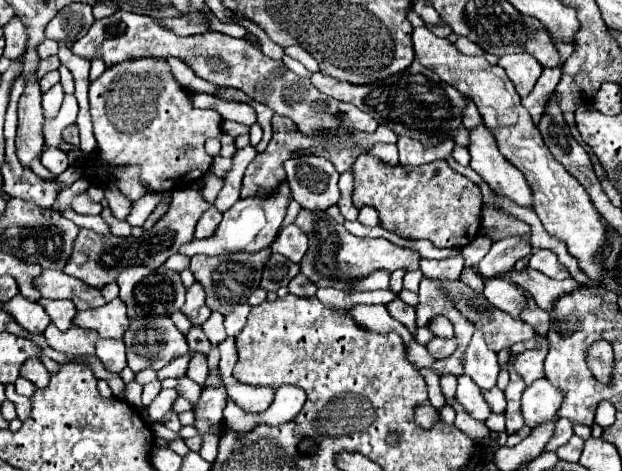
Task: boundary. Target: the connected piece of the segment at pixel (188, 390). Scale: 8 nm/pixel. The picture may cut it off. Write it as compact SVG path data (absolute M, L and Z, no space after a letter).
M183 375L183 377L177 379L177 387L175 387L175 389L177 389L177 393L179 393L181 397L185 397L185 399L189 399L193 405L197 405L201 387L199 387L195 381L191 381L187 375Z

